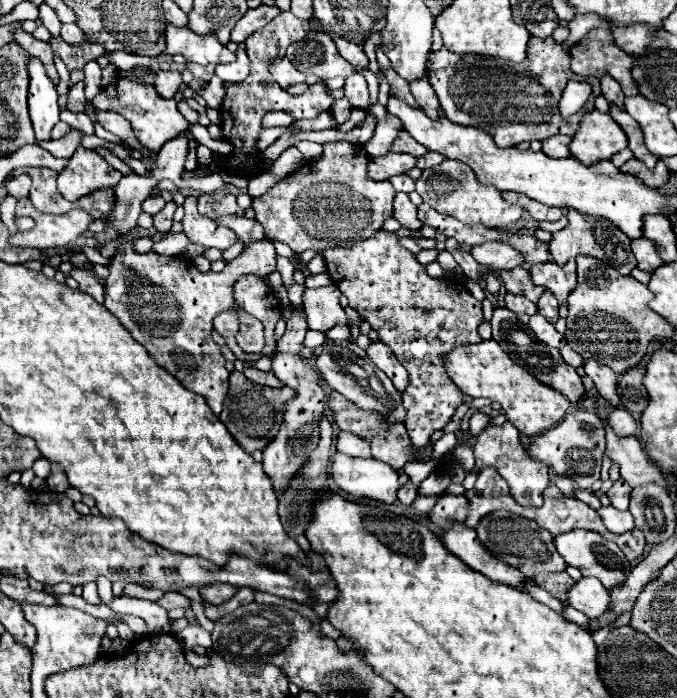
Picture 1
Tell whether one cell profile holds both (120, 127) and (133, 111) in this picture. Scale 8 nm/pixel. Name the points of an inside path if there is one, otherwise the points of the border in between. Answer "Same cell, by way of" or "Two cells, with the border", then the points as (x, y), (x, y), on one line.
Two cells, with the border (97, 112), (113, 111), (125, 117), (129, 121), (138, 141), (143, 145), (143, 148), (151, 151), (153, 156)

